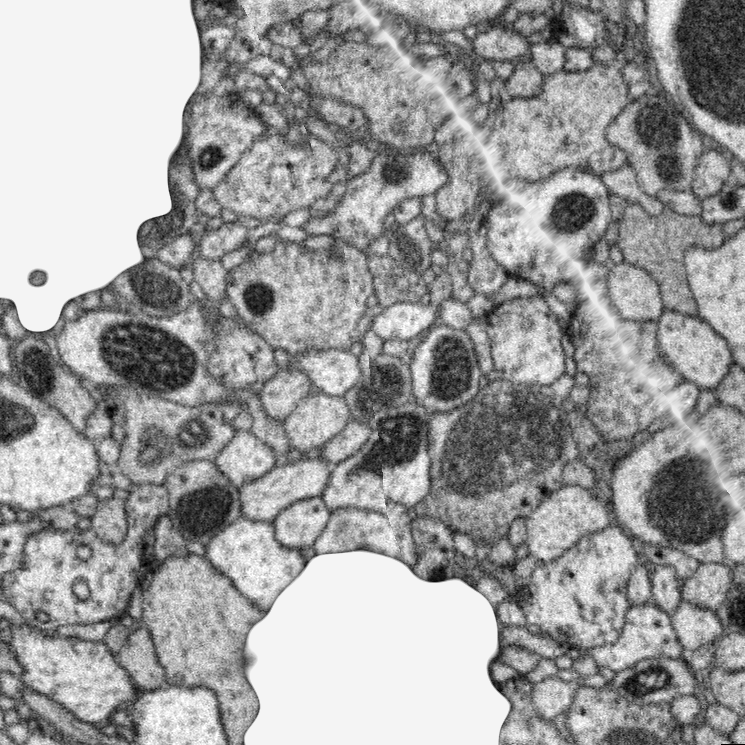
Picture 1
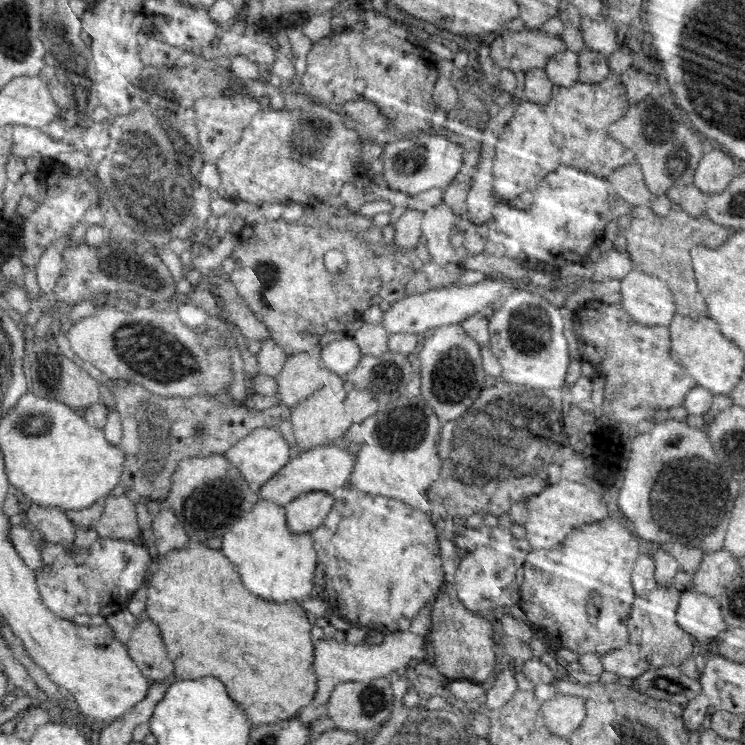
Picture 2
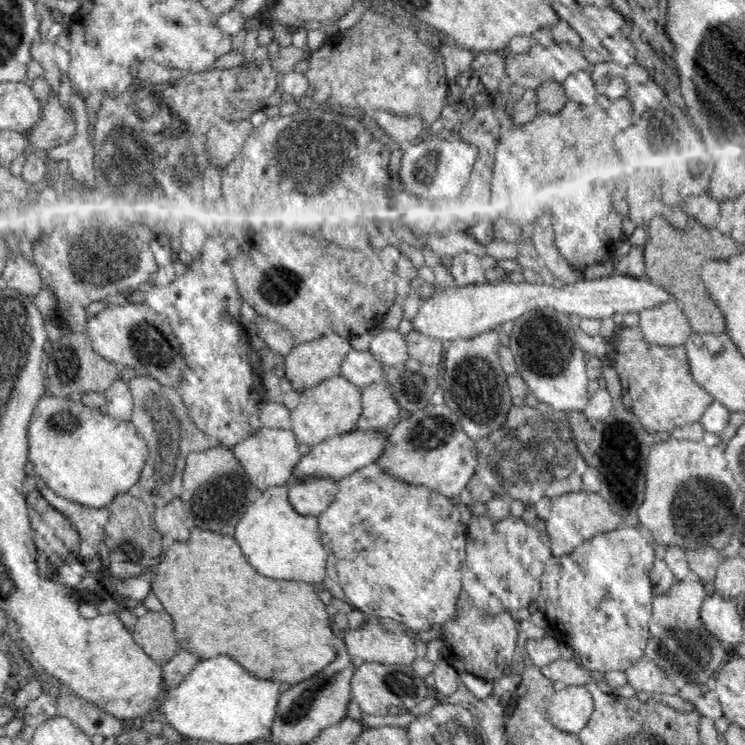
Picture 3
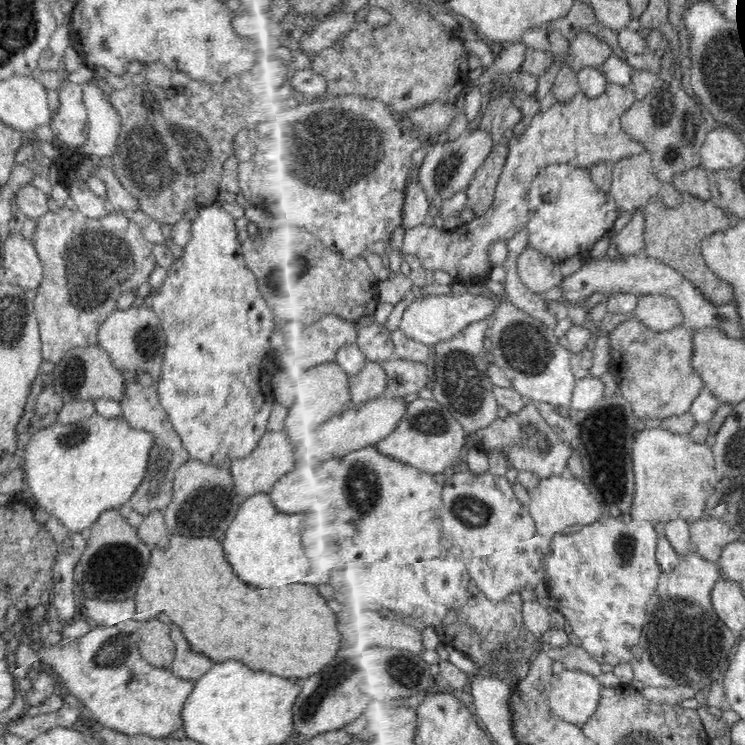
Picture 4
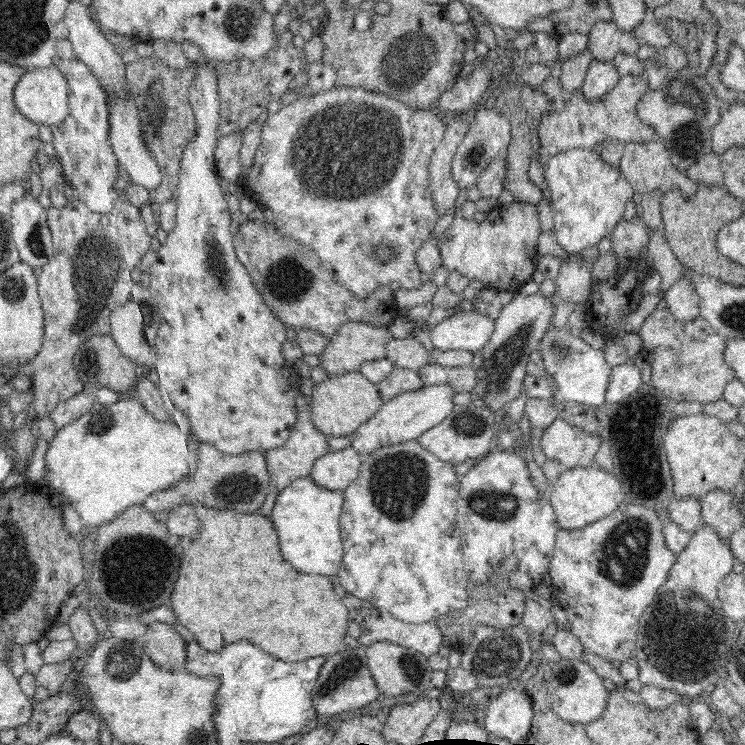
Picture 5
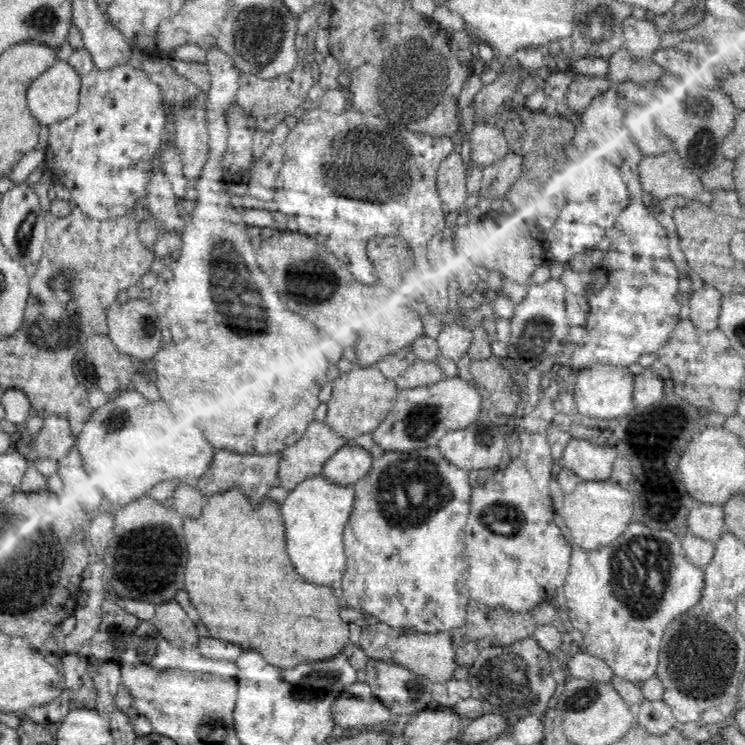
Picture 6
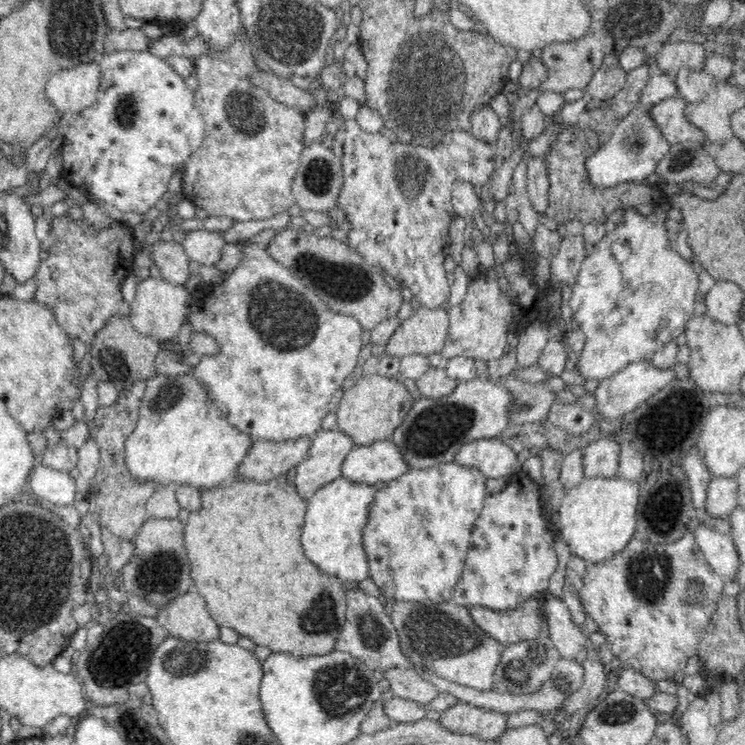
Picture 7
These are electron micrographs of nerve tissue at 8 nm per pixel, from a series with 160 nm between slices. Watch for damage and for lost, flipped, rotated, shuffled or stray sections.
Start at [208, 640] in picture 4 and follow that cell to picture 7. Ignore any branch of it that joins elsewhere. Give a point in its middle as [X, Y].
[245, 544]

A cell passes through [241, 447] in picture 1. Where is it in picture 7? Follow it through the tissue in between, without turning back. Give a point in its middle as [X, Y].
[328, 448]

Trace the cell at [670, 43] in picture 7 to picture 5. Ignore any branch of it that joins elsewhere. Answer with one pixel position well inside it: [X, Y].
[606, 41]

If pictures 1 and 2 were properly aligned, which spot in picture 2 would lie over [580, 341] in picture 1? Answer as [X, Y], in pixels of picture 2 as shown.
[572, 336]

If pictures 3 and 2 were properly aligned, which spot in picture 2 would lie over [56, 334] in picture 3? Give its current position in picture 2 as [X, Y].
[50, 342]

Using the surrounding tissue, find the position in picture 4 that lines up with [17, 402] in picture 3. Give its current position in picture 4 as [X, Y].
[6, 413]

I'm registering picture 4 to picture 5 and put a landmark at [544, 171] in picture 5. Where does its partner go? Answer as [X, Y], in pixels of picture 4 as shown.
[529, 182]

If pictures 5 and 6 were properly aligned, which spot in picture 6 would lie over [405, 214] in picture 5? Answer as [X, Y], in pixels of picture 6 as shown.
[407, 217]

